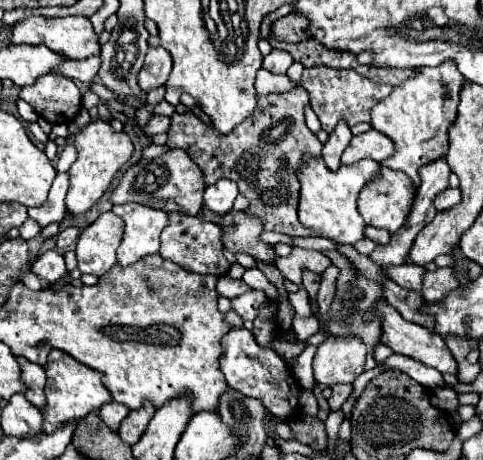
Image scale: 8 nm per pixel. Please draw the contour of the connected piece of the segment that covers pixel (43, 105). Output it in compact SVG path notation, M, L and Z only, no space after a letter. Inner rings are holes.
M48 74L36 80L36 84L24 86L20 98L32 104L34 110L52 124L72 122L82 104L78 86L62 74Z

